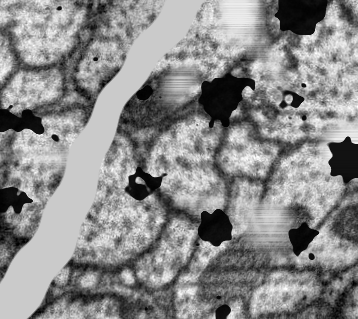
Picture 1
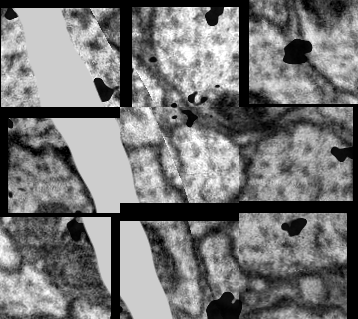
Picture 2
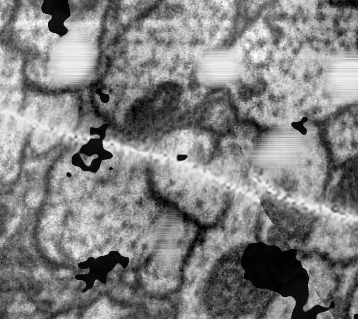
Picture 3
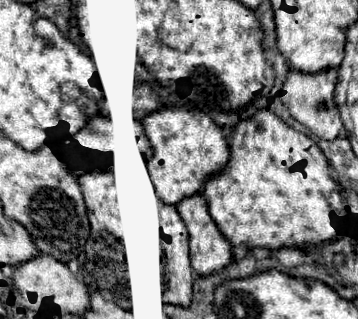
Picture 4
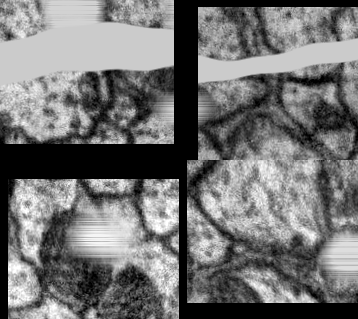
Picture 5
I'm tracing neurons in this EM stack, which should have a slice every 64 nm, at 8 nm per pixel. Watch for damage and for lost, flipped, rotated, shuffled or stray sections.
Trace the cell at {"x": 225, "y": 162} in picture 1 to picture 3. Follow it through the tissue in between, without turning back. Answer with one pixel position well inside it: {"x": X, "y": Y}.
{"x": 236, "y": 162}

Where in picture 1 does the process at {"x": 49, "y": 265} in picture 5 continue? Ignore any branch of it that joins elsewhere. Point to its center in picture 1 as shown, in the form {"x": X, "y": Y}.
{"x": 302, "y": 194}

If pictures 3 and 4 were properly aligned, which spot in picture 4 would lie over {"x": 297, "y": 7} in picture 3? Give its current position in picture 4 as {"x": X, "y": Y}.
{"x": 20, "y": 26}

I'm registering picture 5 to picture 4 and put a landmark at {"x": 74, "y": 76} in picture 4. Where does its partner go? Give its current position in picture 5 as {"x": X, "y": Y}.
{"x": 94, "y": 82}

